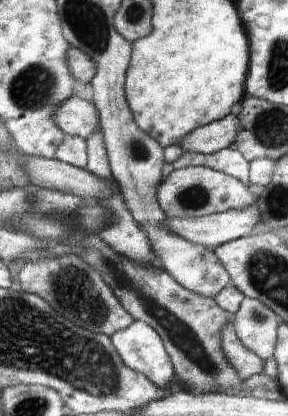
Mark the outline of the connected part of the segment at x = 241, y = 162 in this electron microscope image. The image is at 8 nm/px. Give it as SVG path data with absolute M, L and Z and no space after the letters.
M229 147L213 153L183 151L172 165L174 169L196 166L208 167L237 178L246 187L251 184L249 181L249 162L239 150L232 150Z

